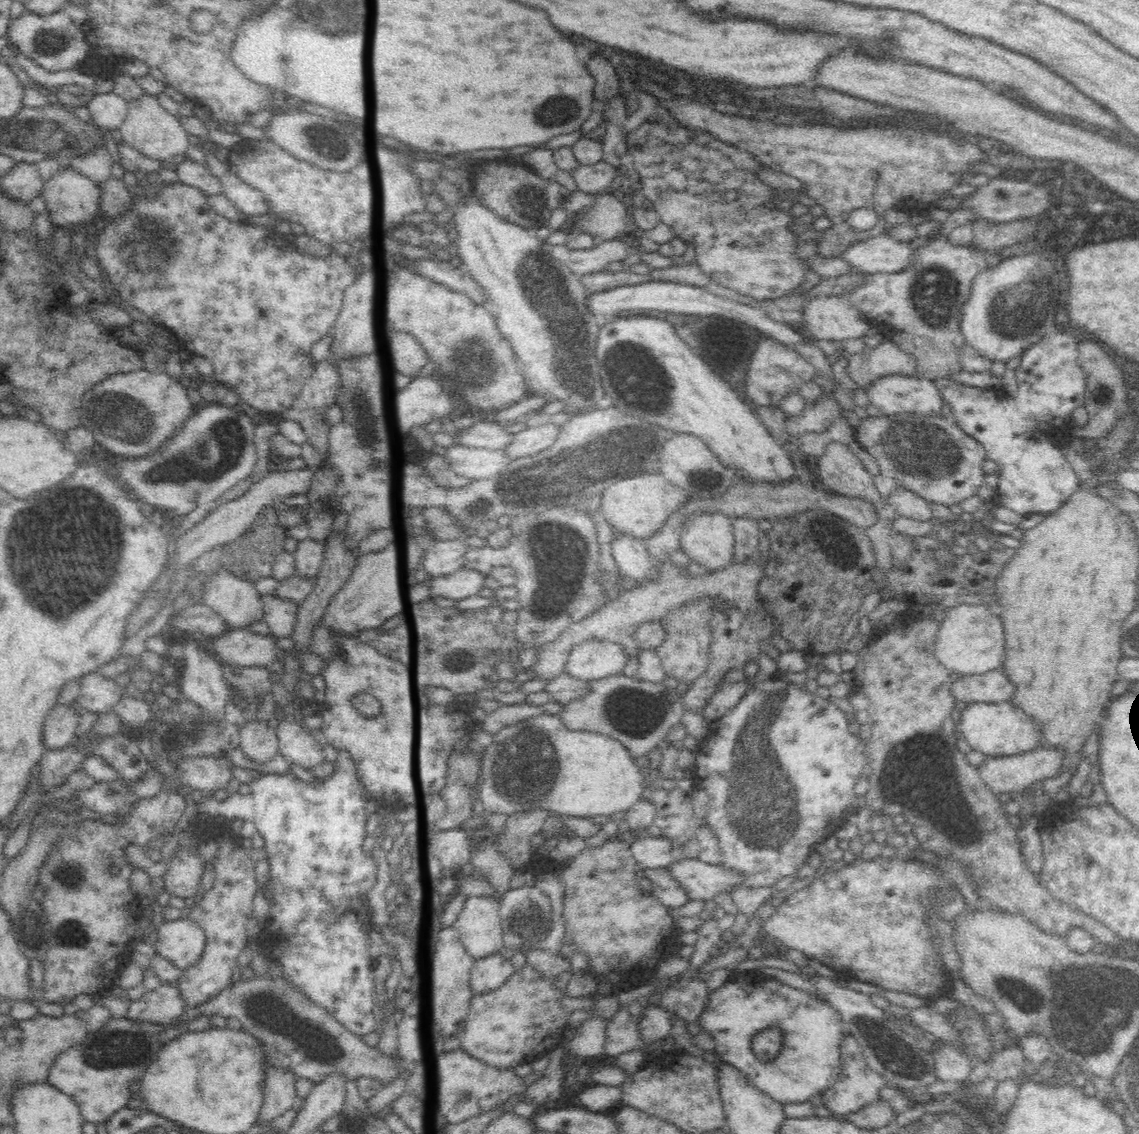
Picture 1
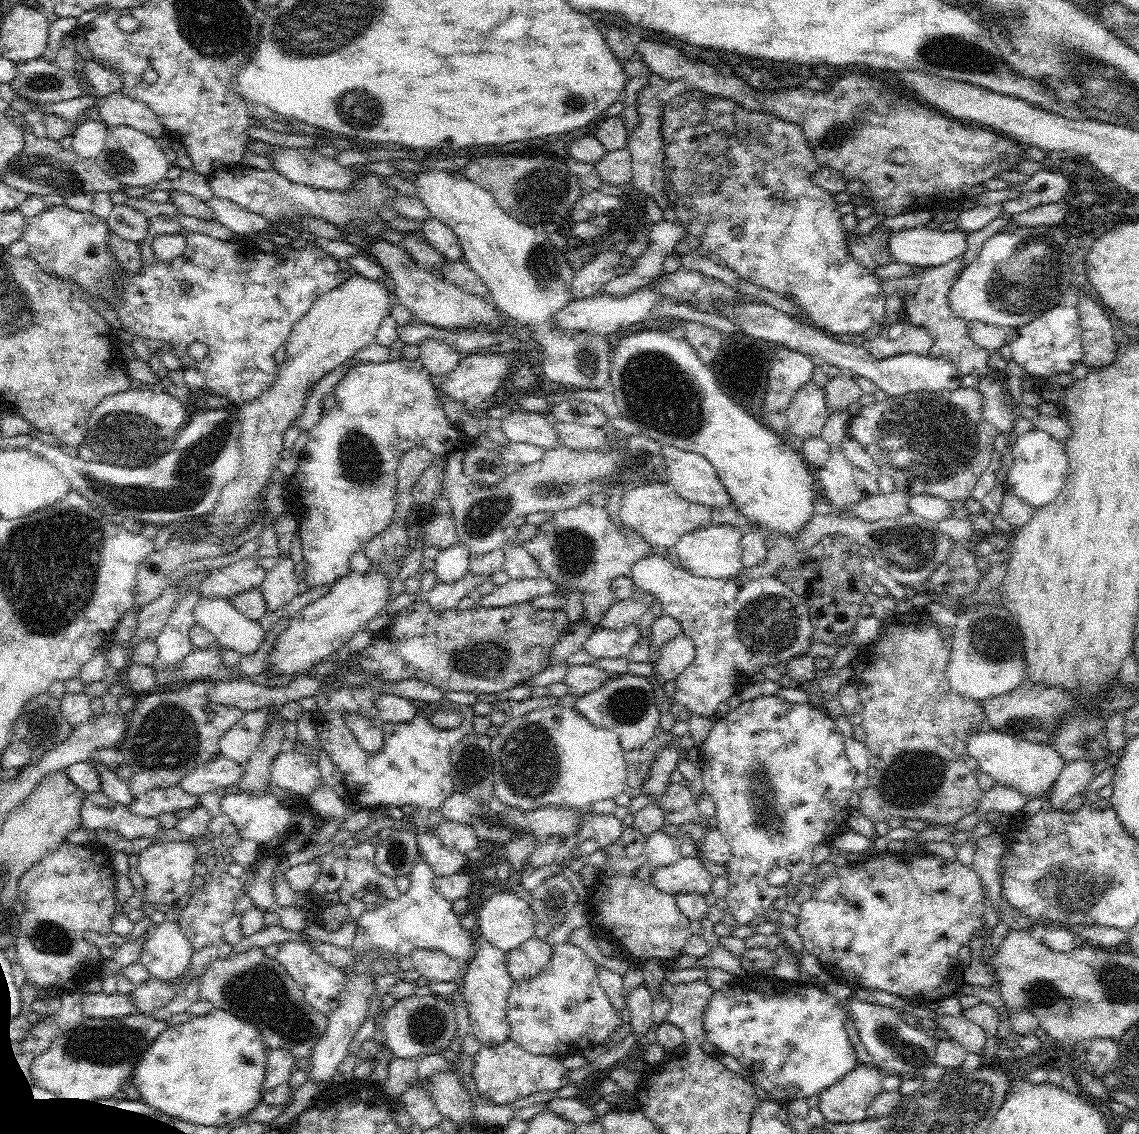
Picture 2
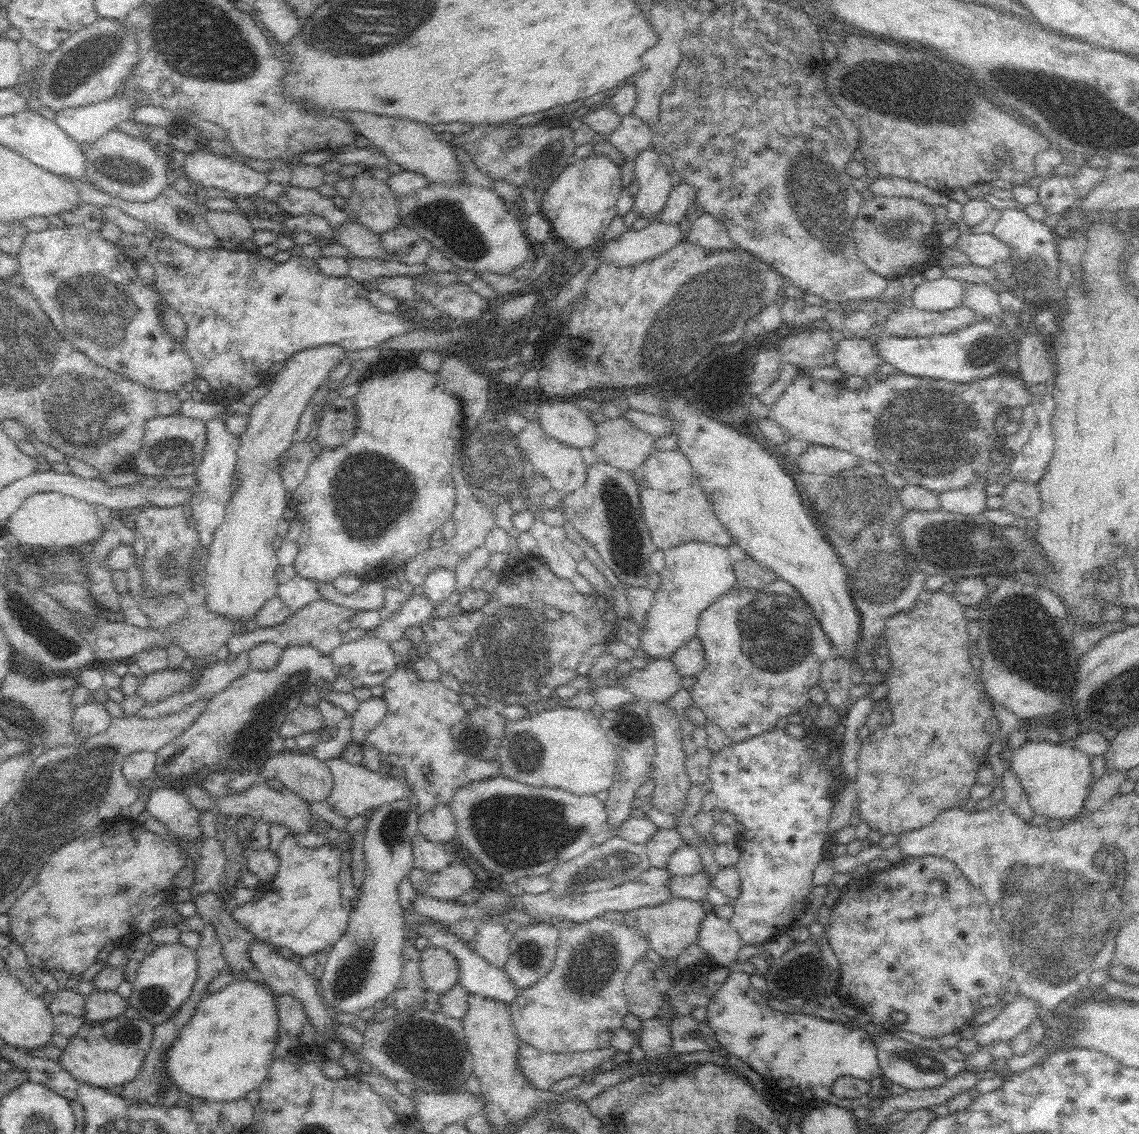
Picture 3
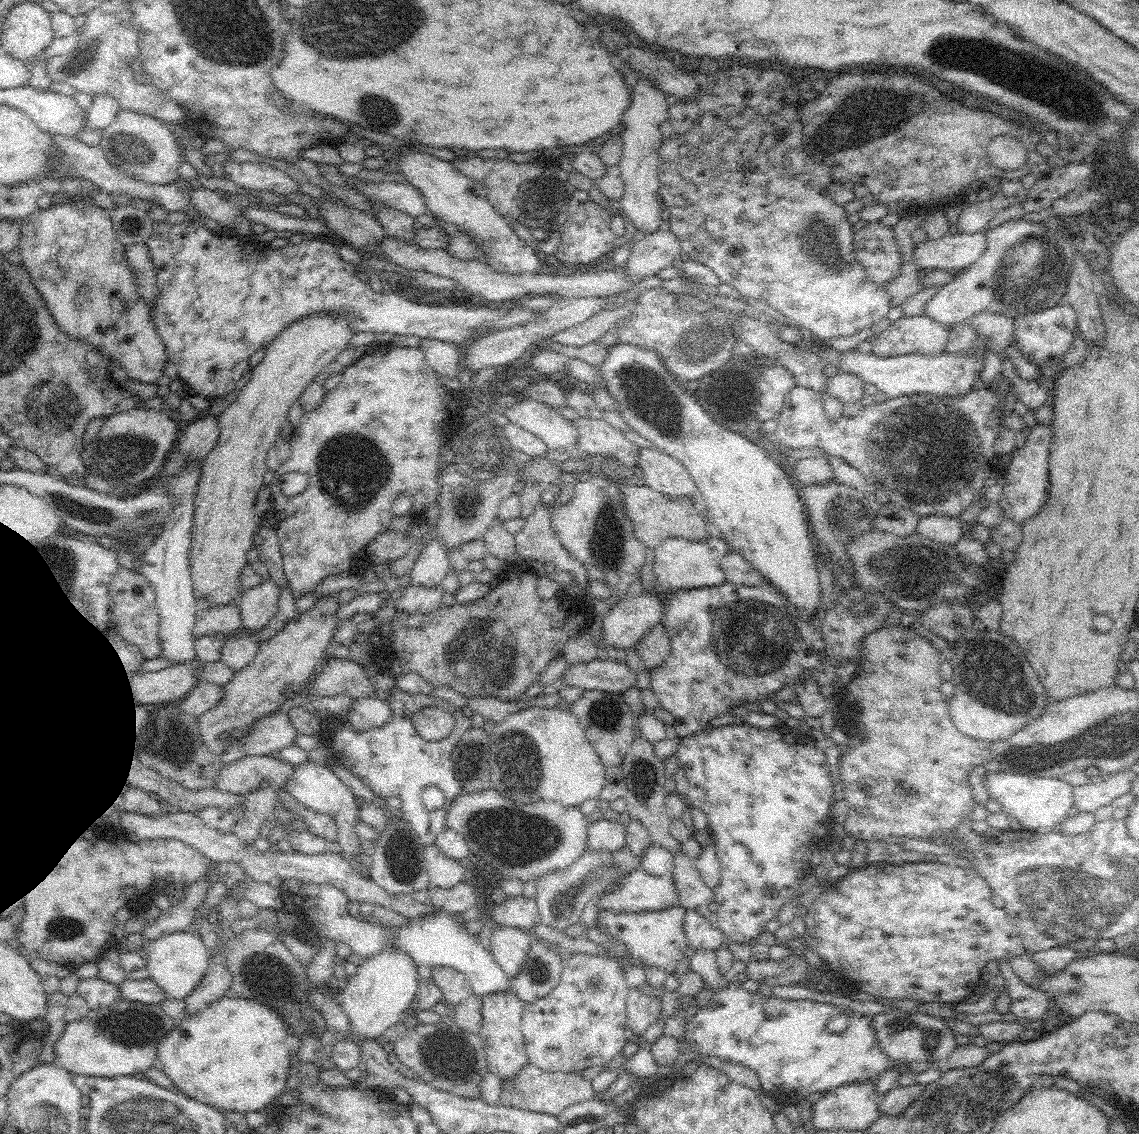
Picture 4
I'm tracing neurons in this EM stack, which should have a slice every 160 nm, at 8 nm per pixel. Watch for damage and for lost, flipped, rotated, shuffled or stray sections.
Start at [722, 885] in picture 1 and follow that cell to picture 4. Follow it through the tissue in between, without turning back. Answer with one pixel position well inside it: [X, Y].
[640, 892]

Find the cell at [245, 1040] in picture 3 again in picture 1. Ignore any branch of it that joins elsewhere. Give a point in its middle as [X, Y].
[214, 1083]

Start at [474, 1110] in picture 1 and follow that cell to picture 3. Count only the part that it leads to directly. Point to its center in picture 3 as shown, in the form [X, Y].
[543, 1069]

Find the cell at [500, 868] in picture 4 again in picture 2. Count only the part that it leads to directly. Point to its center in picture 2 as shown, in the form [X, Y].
[495, 823]

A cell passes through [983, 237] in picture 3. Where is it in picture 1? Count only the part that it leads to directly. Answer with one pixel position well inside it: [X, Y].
[884, 255]

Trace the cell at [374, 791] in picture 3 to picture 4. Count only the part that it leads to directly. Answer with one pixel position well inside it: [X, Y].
[312, 785]

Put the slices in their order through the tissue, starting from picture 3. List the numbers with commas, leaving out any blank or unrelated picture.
3, 4, 2, 1

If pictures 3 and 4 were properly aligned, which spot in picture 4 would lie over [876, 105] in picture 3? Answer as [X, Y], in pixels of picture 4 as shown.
[872, 128]

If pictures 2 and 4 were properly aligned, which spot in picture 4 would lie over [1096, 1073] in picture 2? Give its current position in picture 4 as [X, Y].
[1111, 1062]

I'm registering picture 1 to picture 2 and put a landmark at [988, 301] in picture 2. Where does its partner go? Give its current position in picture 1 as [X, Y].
[982, 321]

